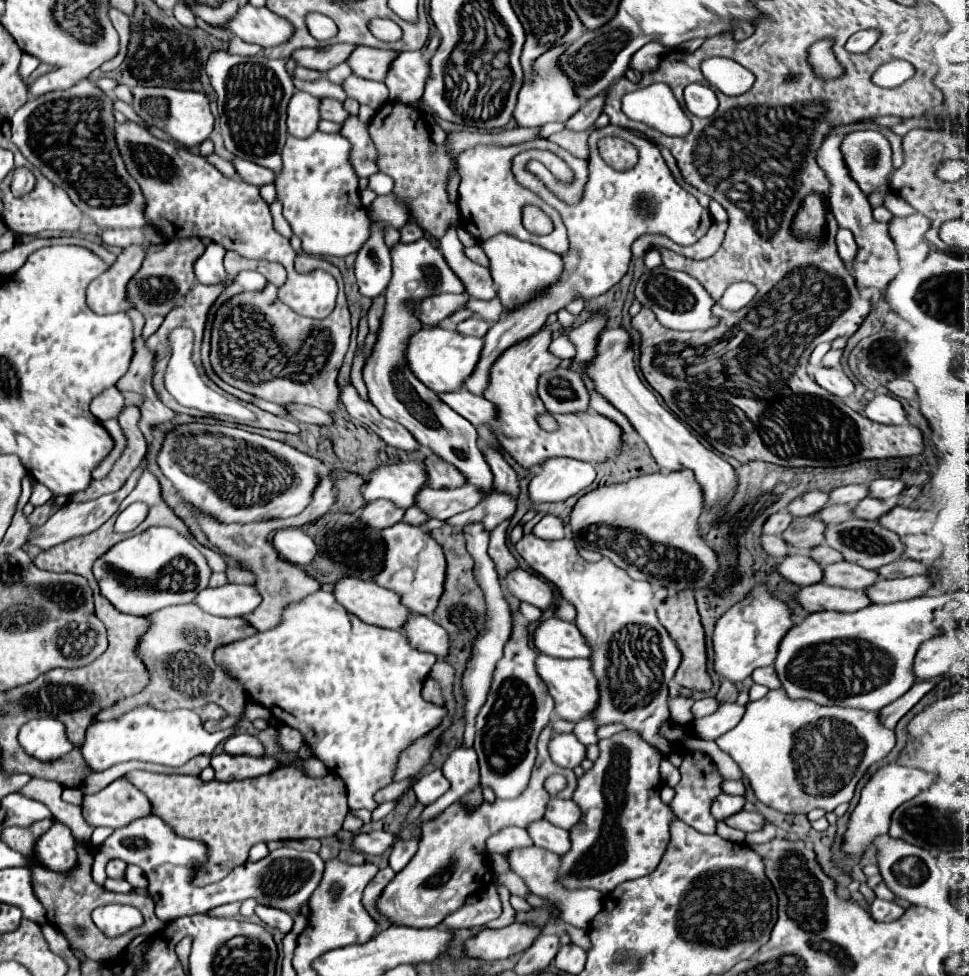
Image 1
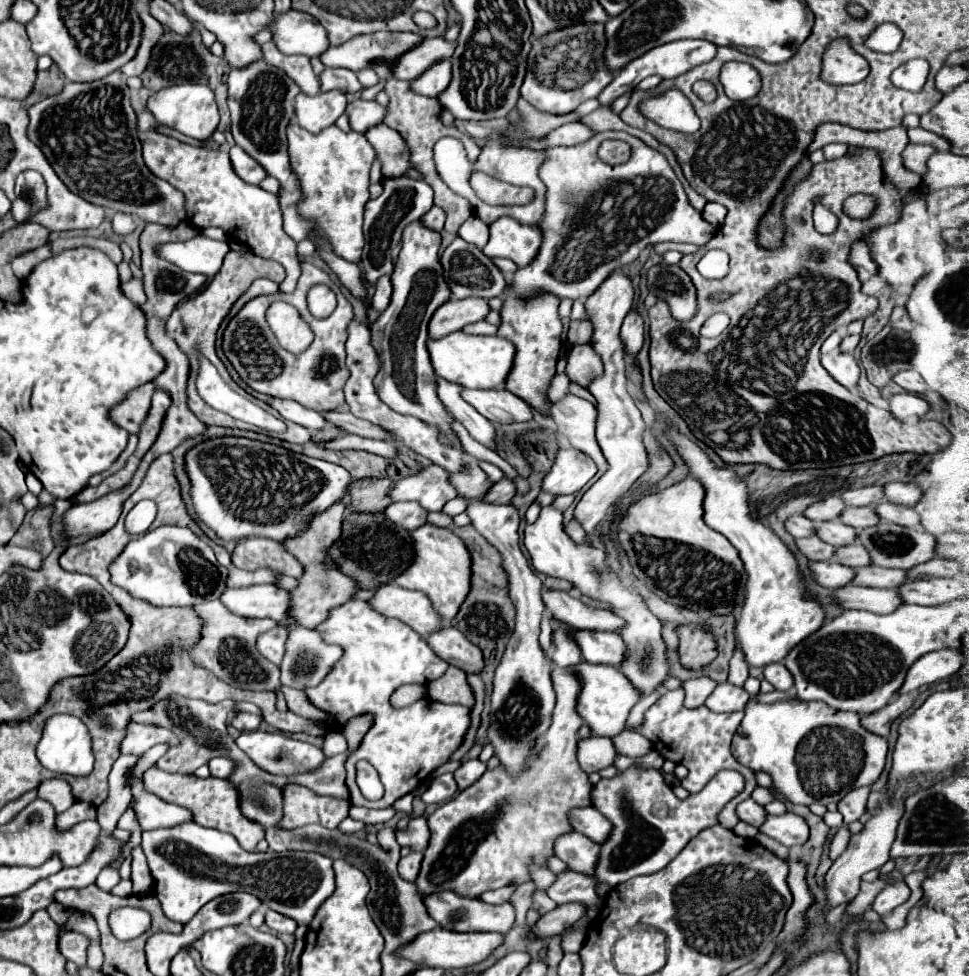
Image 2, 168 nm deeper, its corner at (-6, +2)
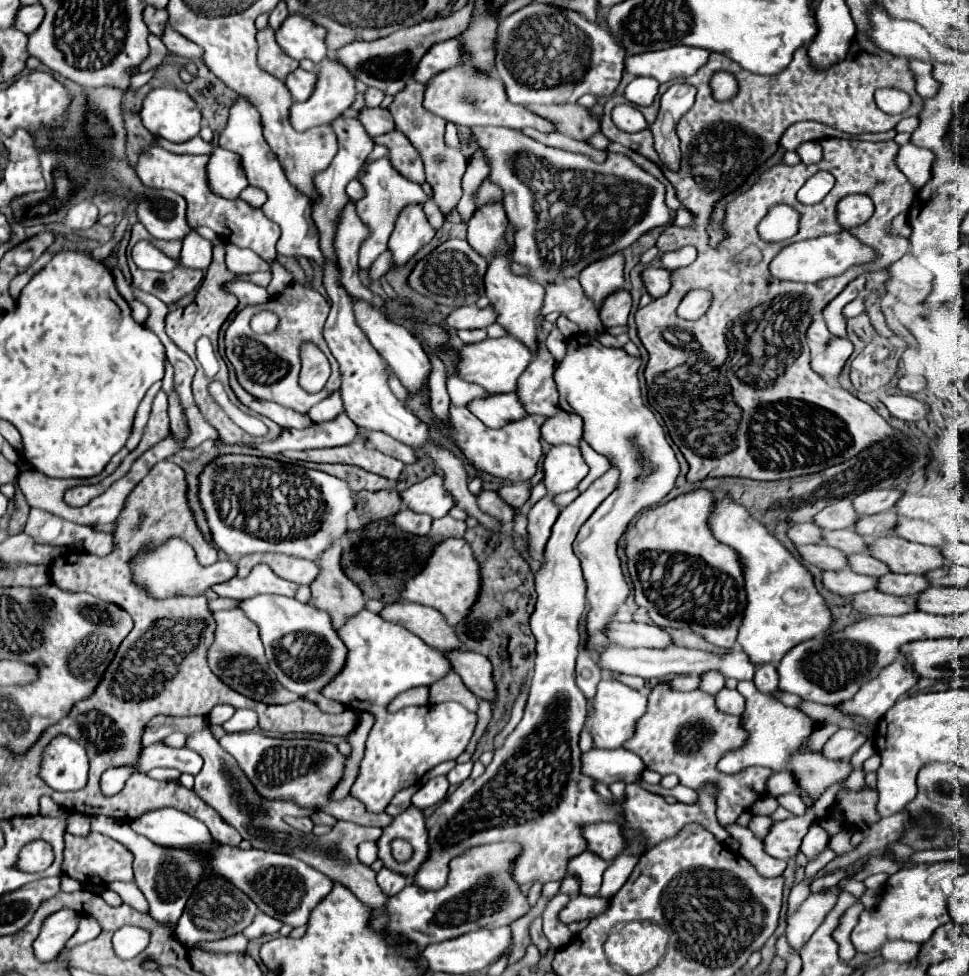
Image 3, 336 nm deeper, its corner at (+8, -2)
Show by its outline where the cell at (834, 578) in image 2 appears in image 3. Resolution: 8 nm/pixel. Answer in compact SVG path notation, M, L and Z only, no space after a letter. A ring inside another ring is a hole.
M842 570L842 572L824 572L822 582L828 590L840 596L852 596L860 592L874 590L878 586L878 578L872 576L862 576L852 570Z

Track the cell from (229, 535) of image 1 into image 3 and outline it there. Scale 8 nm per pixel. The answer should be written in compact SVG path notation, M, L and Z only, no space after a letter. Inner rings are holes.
M336 540L318 560L320 574L312 582L312 604L316 608L328 610L332 614L336 630L342 628L348 618L362 612L366 598L362 590L344 574L342 564L342 544Z

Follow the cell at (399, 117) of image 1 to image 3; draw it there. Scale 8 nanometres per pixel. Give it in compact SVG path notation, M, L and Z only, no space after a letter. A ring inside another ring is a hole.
M416 80L408 82L406 90L396 94L396 98L394 98L392 106L390 106L390 112L392 112L392 118L396 122L396 130L406 134L406 138L410 138L410 142L418 146L418 150L422 154L422 160L424 160L424 168L426 168L426 180L428 180L428 184L434 190L432 200L440 206L440 210L444 210L444 214L448 214L458 204L458 200L462 196L460 180L462 180L462 174L466 172L466 164L468 162L462 156L462 152L458 152L454 148L448 148L444 144L446 120L436 116L436 114L432 114L432 112L428 112L422 106L424 90L426 90L426 84L420 84Z

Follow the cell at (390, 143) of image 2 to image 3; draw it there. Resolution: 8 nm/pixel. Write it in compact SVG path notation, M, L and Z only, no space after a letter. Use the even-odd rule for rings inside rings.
M394 130L394 132L388 132L380 138L374 138L376 144L386 144L390 148L390 162L392 166L402 174L406 176L408 180L412 182L418 182L422 184L422 180L426 182L426 178L422 178L422 158L420 158L420 152L410 144L410 140Z

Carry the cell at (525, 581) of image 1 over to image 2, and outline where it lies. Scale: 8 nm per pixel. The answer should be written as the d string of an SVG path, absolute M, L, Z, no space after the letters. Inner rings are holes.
M542 590L542 602L546 604L546 610L560 622L580 628L580 630L608 630L614 632L622 626L622 618L614 616L608 610L592 608L584 604L582 600L576 600L568 596L562 590Z

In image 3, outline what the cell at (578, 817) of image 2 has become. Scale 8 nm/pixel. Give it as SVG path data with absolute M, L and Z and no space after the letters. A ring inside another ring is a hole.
M612 822L584 826L584 838L588 842L588 850L598 854L606 862L612 862L626 848L624 846L626 838L622 836L620 826L616 826Z

